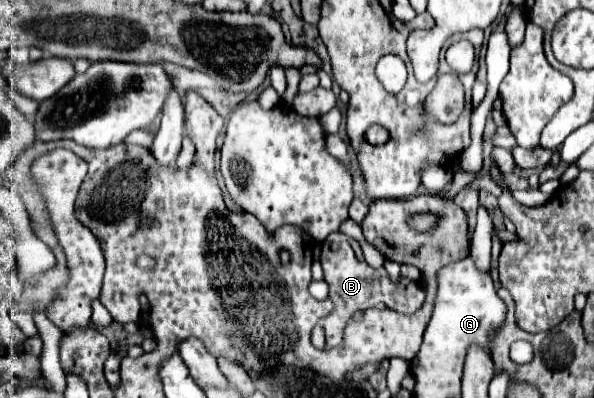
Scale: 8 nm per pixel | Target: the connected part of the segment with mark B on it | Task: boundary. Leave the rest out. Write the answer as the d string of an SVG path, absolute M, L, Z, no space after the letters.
M334 232L322 242L322 254L320 254L324 280L328 284L328 300L334 304L334 312L318 322L318 326L312 332L312 344L316 348L331 349L339 346L343 341L344 329L348 318L358 308L372 308L376 304L386 304L388 308L394 308L402 314L414 314L424 304L424 288L420 282L410 278L400 278L400 284L392 284L388 278L386 268L372 268L366 264L360 244L342 234Z

